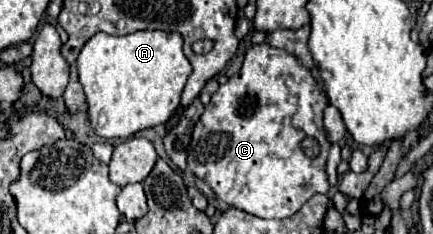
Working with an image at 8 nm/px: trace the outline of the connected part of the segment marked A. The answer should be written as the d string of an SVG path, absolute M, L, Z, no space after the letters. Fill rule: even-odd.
M136 31L124 37L96 33L78 55L78 77L86 93L88 117L94 131L106 139L128 139L148 127L164 125L180 105L182 89L192 73L192 65L182 53L182 35L168 31Z

